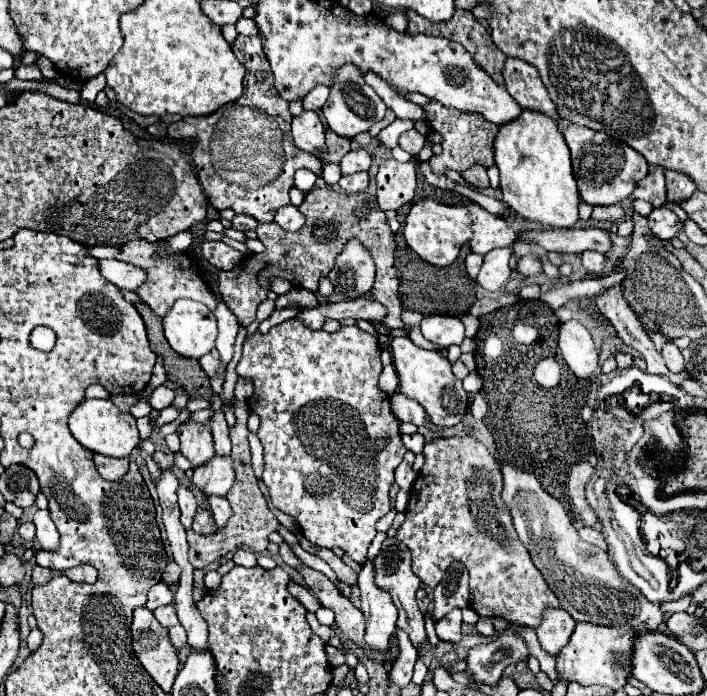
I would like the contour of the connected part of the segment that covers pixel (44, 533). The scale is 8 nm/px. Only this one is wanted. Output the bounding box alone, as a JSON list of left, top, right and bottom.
[33,511,59,551]

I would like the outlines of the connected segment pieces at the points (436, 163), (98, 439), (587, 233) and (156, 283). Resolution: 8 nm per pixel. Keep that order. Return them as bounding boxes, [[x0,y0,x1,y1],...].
[[423,101,499,177],[69,399,139,457],[517,227,611,253],[117,241,217,317]]

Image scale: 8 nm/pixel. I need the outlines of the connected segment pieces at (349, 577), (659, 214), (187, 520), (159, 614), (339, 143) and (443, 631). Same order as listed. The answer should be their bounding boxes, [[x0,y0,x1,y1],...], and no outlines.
[[315,547,357,585],[647,207,683,241],[177,485,197,531],[153,605,177,627],[325,128,351,153],[437,609,461,641]]

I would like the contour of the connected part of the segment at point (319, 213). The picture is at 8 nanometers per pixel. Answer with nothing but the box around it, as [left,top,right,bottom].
[219,189,403,327]

